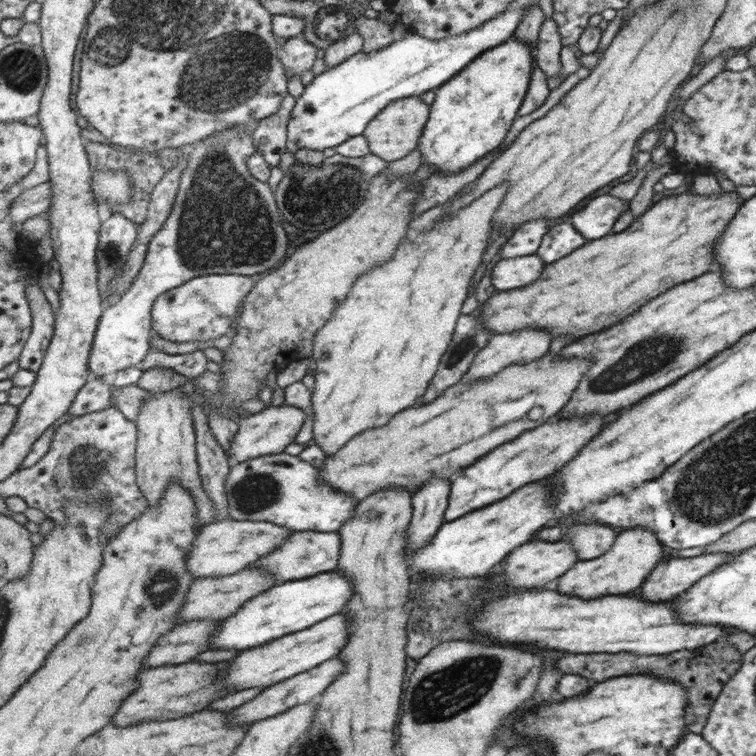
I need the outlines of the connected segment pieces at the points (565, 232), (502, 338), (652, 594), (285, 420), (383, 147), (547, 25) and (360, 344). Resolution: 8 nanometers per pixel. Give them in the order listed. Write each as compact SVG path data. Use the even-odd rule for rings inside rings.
M560 223L543 235L537 248L537 256L543 256L543 260L553 262L561 256L565 256L567 252L573 252L575 248L583 246L585 240L569 223Z
M527 328L527 332L495 334L487 344L474 354L467 372L460 378L461 382L478 382L490 378L511 362L529 362L545 354L549 348L551 336L545 330Z
M701 553L688 558L672 555L670 559L665 559L663 564L654 566L641 587L640 597L646 602L671 601L671 598L686 591L734 555L735 553Z
M283 404L264 408L260 412L240 419L237 432L233 437L232 445L229 447L227 454L229 464L242 463L244 460L258 456L283 453L285 446L294 442L293 438L301 428L305 416L307 416L305 412L301 412L299 408L295 408L292 404Z
M408 96L390 103L370 120L361 134L367 142L368 151L387 163L405 157L409 150L418 146L417 138L422 136L423 124L426 124L425 120L428 119L427 110L430 108L427 108L427 104L423 104L419 97Z
M544 18L535 47L535 64L545 76L555 77L561 70L559 63L560 36L555 21Z
M499 183L473 203L463 206L459 212L443 215L443 220L436 219L439 222L433 224L429 232L403 240L403 244L395 250L393 260L359 276L355 288L349 292L351 296L343 300L343 304L335 310L335 316L331 316L331 320L318 330L311 356L316 368L314 393L310 394L313 412L311 436L313 444L319 446L323 454L337 452L349 438L363 430L383 426L393 414L415 406L417 398L423 396L429 386L429 378L434 376L451 343L451 332L461 308L459 300L465 300L469 278L489 244L489 226L493 230L493 216L509 190L506 183Z

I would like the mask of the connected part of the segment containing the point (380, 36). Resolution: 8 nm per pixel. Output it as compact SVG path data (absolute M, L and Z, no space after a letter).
M359 15L353 18L353 29L363 39L360 52L373 52L391 44L397 31L377 18L367 18Z

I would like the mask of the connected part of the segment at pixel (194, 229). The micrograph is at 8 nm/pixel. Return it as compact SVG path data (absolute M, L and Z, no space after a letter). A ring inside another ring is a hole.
M233 127L231 129L223 129L219 133L216 133L213 138L207 137L203 141L198 141L193 144L189 155L185 156L186 159L183 161L184 168L181 172L180 179L178 182L178 190L174 199L173 208L171 208L171 214L166 220L164 227L153 237L150 242L150 247L145 259L142 270L138 273L138 277L131 284L130 289L125 295L118 301L117 304L105 308L104 315L100 318L100 323L96 332L96 337L92 346L90 356L90 372L92 378L95 376L112 378L115 374L123 369L129 367L139 367L143 360L151 350L153 350L150 340L151 336L155 333L153 325L153 310L155 301L159 298L159 295L170 291L172 288L178 287L180 284L186 282L189 279L195 279L199 276L213 275L213 274L227 274L227 275L241 275L249 276L251 274L259 274L265 272L265 270L271 269L271 266L275 266L279 260L283 260L285 256L285 250L287 250L287 236L279 224L279 213L275 204L273 204L273 196L271 196L271 190L267 188L267 183L257 180L251 176L247 163L252 155L254 155L255 146L252 140L252 136L243 133L242 127Z

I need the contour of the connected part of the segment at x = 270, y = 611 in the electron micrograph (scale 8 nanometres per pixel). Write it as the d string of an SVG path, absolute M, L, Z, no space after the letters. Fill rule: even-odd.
M335 570L299 580L279 582L260 592L253 599L247 600L238 612L223 620L225 624L221 622L221 628L215 632L217 636L213 636L209 648L223 648L223 650L235 648L241 652L304 630L343 612L352 594L354 589L351 581Z

